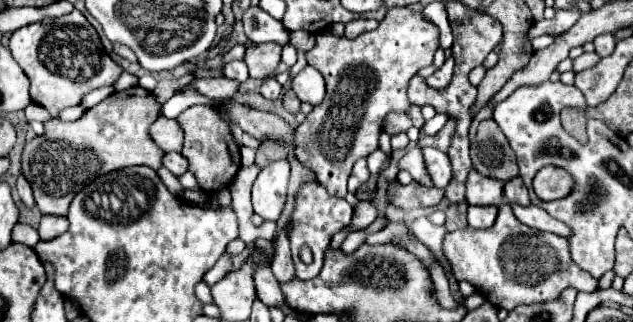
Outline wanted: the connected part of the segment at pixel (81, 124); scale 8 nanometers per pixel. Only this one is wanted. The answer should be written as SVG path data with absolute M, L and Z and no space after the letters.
M130 87L112 93L76 121L50 119L44 123L44 135L36 135L24 145L22 175L30 181L38 209L44 215L66 215L70 201L96 177L130 165L162 167L164 151L158 149L148 129L158 119L162 103L154 93L142 87Z

